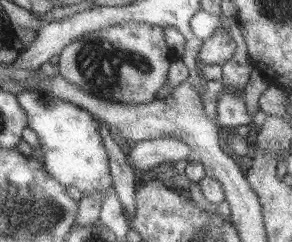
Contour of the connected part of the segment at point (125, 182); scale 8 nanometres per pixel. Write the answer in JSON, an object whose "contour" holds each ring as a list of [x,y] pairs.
{"contour":[[[99,121],[100,135],[104,139],[105,147],[110,155],[111,176],[113,188],[123,204],[127,217],[134,216],[136,212],[136,175],[132,166],[127,162],[127,155],[122,147],[110,136],[112,128],[103,121]]]}

